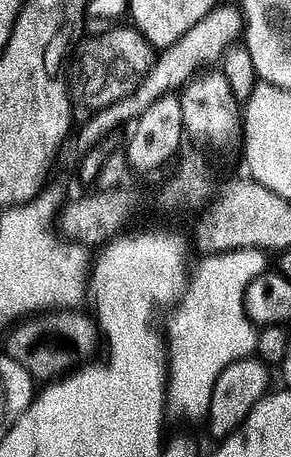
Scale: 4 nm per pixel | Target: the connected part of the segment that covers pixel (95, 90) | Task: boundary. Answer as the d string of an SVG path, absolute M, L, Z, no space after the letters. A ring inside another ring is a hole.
M110 27L107 33L82 39L75 52L75 63L71 68L71 92L78 105L86 104L90 110L111 107L137 91L158 58L154 47L135 27L117 27Z

